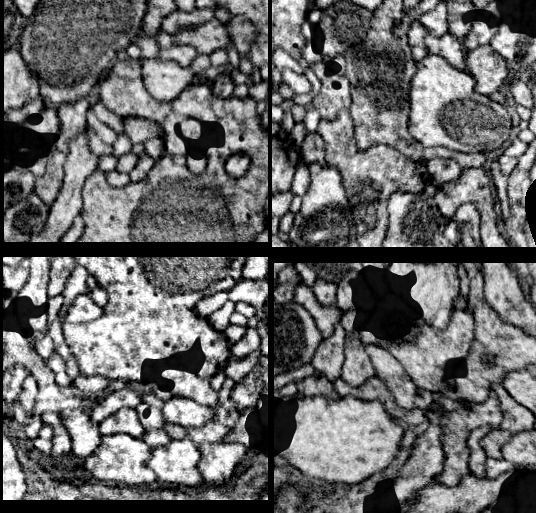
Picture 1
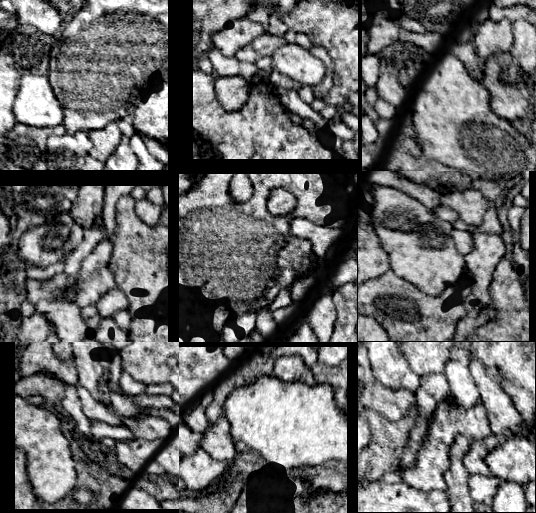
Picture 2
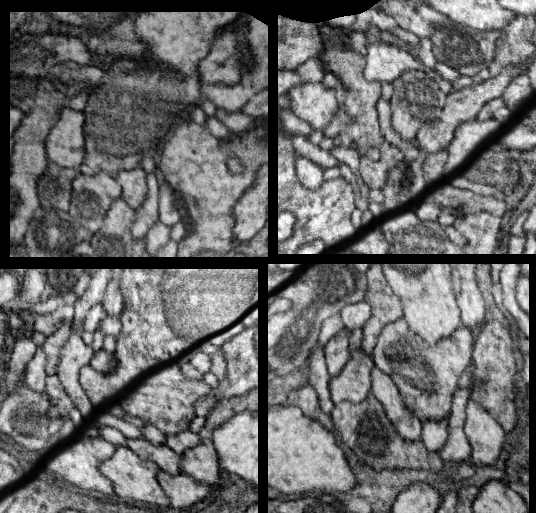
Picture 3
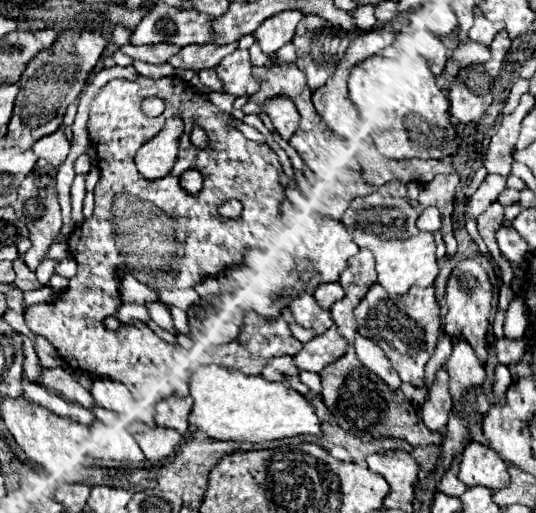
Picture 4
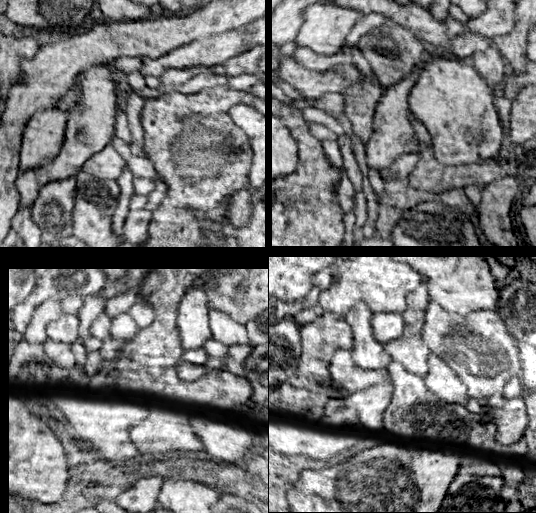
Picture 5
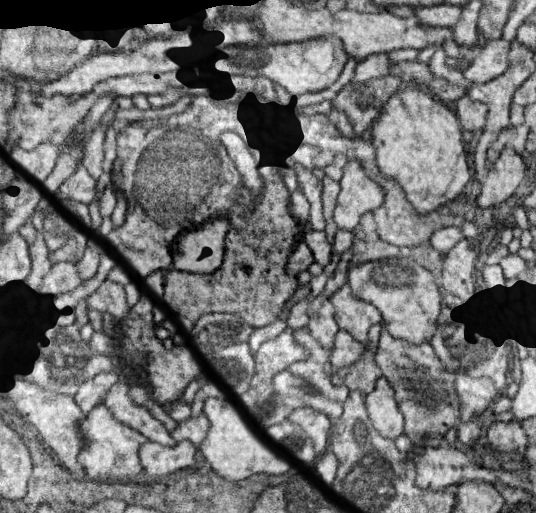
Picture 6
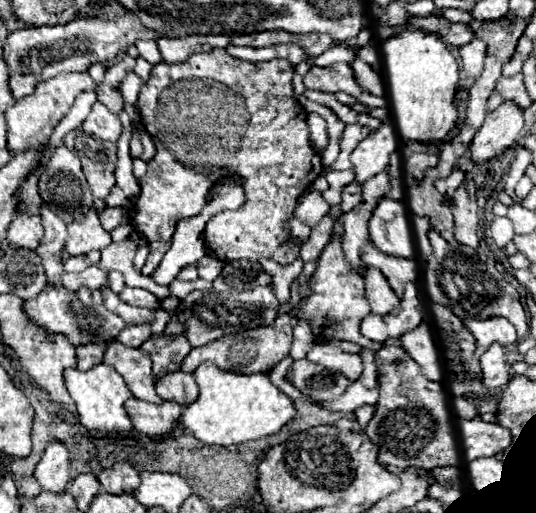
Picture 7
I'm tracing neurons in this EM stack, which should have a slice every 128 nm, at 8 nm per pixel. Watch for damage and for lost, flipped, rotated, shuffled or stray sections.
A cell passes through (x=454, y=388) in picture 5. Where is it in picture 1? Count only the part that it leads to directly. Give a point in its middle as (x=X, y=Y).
(x=390, y=370)

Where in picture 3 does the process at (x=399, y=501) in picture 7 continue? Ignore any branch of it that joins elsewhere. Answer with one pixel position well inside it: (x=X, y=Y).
(x=415, y=507)

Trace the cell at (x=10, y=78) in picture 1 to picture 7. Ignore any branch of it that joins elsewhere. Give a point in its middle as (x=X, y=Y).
(x=30, y=121)

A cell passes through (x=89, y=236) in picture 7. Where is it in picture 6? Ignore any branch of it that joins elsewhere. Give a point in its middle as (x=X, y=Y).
(x=62, y=279)

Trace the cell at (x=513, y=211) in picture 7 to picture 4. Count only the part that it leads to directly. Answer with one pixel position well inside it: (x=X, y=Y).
(x=491, y=221)

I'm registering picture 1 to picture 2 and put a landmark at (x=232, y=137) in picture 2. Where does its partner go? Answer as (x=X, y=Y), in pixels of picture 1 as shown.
(x=165, y=123)

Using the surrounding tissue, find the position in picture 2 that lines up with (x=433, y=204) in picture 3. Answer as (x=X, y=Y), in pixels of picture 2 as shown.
(x=410, y=179)

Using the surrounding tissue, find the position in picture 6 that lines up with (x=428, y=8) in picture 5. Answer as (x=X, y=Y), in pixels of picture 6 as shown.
(x=413, y=59)

